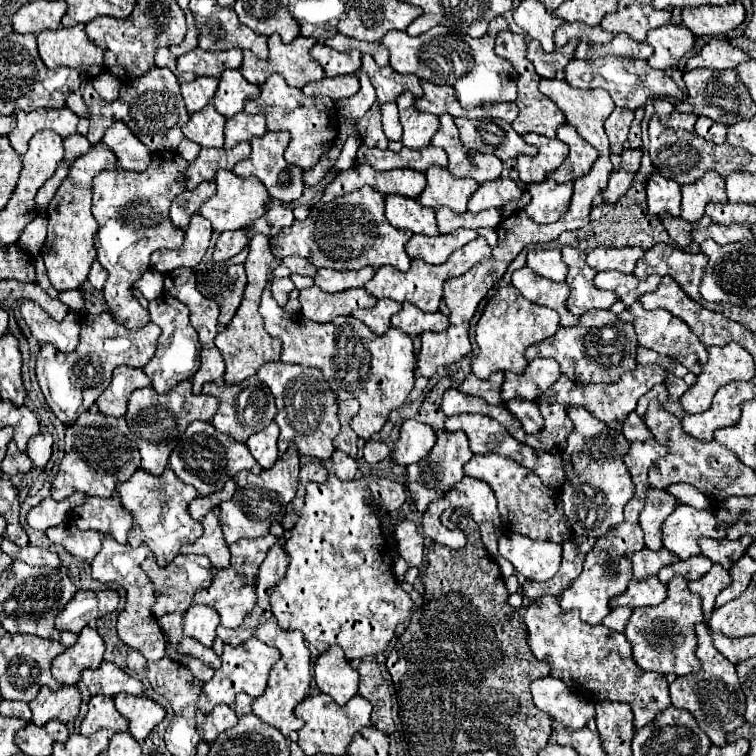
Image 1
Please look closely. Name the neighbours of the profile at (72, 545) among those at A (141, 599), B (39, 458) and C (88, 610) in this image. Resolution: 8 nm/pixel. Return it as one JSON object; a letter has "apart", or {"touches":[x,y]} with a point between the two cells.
{"A":{"touches":[99,549]},"B":"apart","C":"apart"}

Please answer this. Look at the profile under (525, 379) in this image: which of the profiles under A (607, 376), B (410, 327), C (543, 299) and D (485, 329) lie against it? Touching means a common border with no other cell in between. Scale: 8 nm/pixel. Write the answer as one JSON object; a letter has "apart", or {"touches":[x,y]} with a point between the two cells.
{"A":{"touches":[549,357]},"B":"apart","C":"apart","D":{"touches":[517,373]}}

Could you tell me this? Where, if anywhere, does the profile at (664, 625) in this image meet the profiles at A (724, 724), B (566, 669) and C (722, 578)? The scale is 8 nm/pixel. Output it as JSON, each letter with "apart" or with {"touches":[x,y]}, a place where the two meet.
{"A":{"touches":[695,652]},"B":{"touches":[634,658]},"C":{"touches":[699,598]}}

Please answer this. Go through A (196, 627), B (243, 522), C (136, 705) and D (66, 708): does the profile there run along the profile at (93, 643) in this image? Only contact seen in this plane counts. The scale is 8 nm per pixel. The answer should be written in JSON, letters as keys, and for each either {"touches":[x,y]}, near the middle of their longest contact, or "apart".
{"A":"apart","B":"apart","C":"apart","D":{"touches":[68,685]}}

